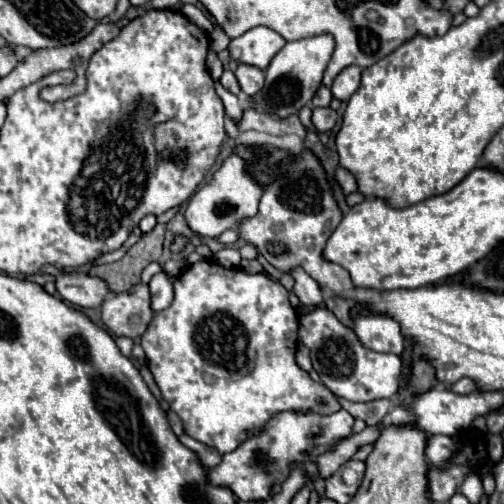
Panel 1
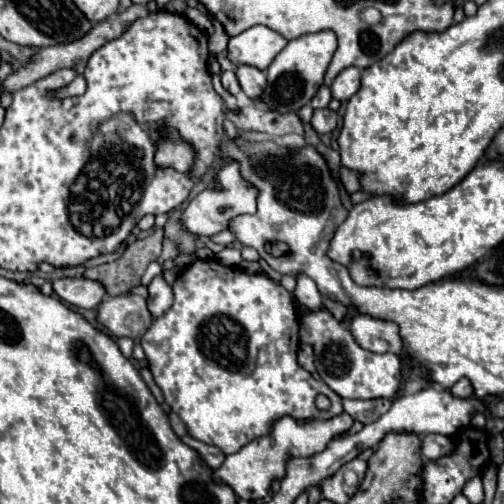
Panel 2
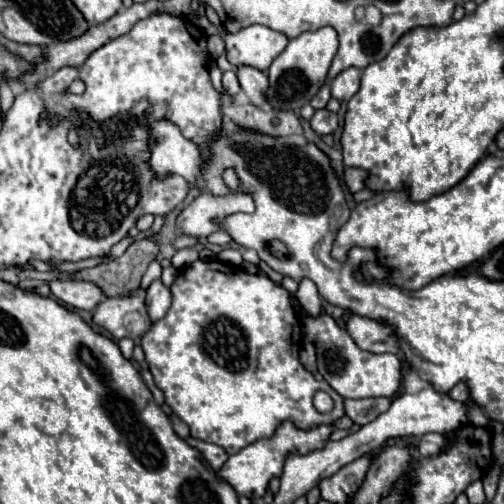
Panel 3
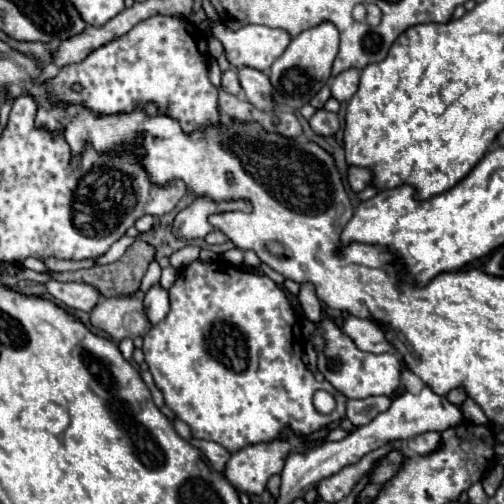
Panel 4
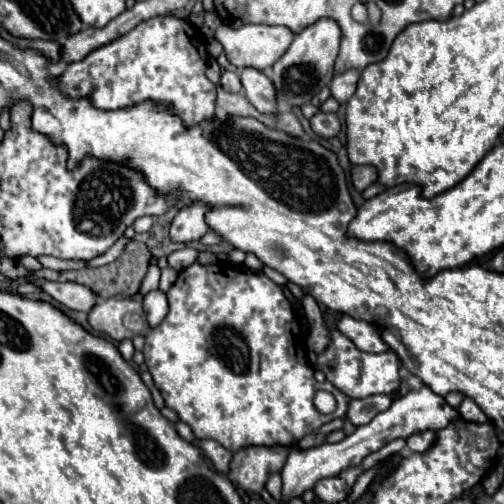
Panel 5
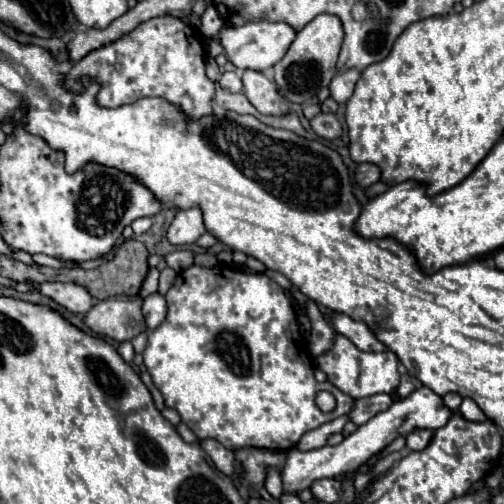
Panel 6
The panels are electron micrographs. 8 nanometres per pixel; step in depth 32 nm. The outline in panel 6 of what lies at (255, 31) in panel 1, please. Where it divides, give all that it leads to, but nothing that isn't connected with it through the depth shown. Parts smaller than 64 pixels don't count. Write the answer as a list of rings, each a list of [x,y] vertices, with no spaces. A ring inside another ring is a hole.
[[[258,20],[258,22],[246,22],[244,26],[238,26],[238,28],[222,28],[218,38],[220,38],[220,44],[226,50],[228,60],[236,68],[264,72],[266,68],[272,68],[276,62],[280,62],[284,58],[288,46],[296,38],[296,30],[286,22]]]

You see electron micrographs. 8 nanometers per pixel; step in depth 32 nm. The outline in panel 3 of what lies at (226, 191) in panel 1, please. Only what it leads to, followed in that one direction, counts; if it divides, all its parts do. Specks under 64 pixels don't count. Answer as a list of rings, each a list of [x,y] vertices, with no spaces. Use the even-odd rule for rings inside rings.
[[[224,172],[224,182],[232,192],[228,196],[208,196],[208,192],[196,196],[192,204],[188,204],[180,216],[176,218],[176,226],[182,234],[194,238],[206,238],[208,234],[216,232],[216,224],[212,220],[216,216],[230,216],[232,212],[254,212],[252,196],[244,196],[244,192],[236,192],[236,174]]]

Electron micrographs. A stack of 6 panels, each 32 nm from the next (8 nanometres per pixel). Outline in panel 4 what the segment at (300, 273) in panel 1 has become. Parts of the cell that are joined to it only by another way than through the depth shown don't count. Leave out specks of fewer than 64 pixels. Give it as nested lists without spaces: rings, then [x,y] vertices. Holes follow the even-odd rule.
[[[302,284],[300,294],[298,294],[298,300],[300,300],[302,308],[304,308],[306,318],[310,322],[314,322],[314,324],[320,324],[320,320],[322,320],[322,308],[320,308],[320,300],[314,294],[312,284]]]

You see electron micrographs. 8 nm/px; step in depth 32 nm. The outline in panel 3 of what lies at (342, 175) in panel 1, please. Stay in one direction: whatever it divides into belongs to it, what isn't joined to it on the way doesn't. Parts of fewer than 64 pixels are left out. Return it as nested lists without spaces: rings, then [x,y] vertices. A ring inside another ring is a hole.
[[[346,168],[344,170],[344,182],[348,186],[350,192],[358,192],[362,190],[366,184],[366,178],[368,178],[368,172],[366,170],[360,170],[360,168]]]

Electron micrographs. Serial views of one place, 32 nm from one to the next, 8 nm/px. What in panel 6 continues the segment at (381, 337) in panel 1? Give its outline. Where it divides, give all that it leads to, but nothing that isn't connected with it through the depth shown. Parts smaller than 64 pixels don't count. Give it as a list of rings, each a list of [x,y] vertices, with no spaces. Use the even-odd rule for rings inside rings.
[[[332,314],[332,328],[346,336],[348,340],[352,340],[352,344],[360,350],[368,350],[368,352],[382,352],[386,346],[374,336],[374,332],[364,324],[364,322],[356,322],[344,314]]]

